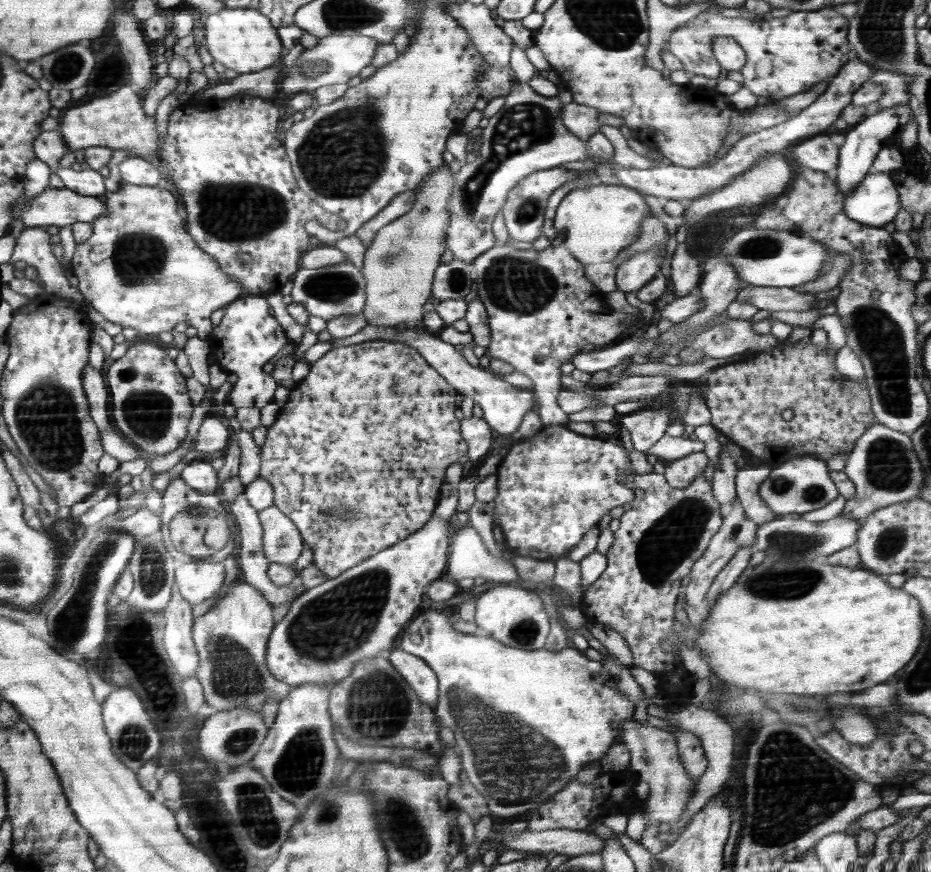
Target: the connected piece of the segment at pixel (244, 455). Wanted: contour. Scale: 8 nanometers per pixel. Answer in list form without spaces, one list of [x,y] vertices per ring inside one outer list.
[[[246,430],[234,431],[240,447],[241,463],[239,466],[240,482],[246,486],[259,477],[261,469],[261,448],[252,439],[251,433]]]

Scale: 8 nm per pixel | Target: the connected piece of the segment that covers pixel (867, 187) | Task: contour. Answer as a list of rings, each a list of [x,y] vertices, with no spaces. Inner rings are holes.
[[[889,172],[870,173],[856,192],[844,200],[844,210],[852,221],[880,228],[896,220],[902,208],[901,199]]]

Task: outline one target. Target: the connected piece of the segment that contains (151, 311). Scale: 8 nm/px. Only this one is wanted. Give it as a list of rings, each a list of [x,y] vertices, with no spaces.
[[[123,183],[119,191],[113,193],[110,192],[106,195],[106,201],[108,208],[110,208],[110,214],[108,214],[108,216],[102,216],[100,220],[96,220],[96,222],[93,223],[95,229],[94,236],[92,236],[88,242],[78,245],[77,253],[73,258],[71,269],[71,273],[75,274],[75,276],[79,278],[79,288],[94,314],[96,316],[103,315],[110,322],[122,324],[125,327],[137,328],[141,335],[168,332],[174,330],[180,322],[186,322],[190,326],[195,327],[202,338],[210,339],[215,329],[214,322],[212,322],[212,314],[214,314],[218,308],[225,309],[227,305],[235,303],[236,299],[238,299],[239,295],[243,292],[243,286],[227,274],[227,272],[222,268],[222,265],[217,262],[215,256],[206,252],[196,242],[195,237],[192,236],[190,230],[188,229],[187,220],[182,219],[180,206],[178,206],[178,200],[176,200],[176,196],[170,192],[170,188],[168,188],[165,184],[150,186]]]

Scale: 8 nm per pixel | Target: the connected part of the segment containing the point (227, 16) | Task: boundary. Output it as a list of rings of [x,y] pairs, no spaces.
[[[226,7],[222,12],[204,17],[206,41],[213,58],[239,74],[258,72],[284,56],[283,41],[271,19],[253,8]]]

